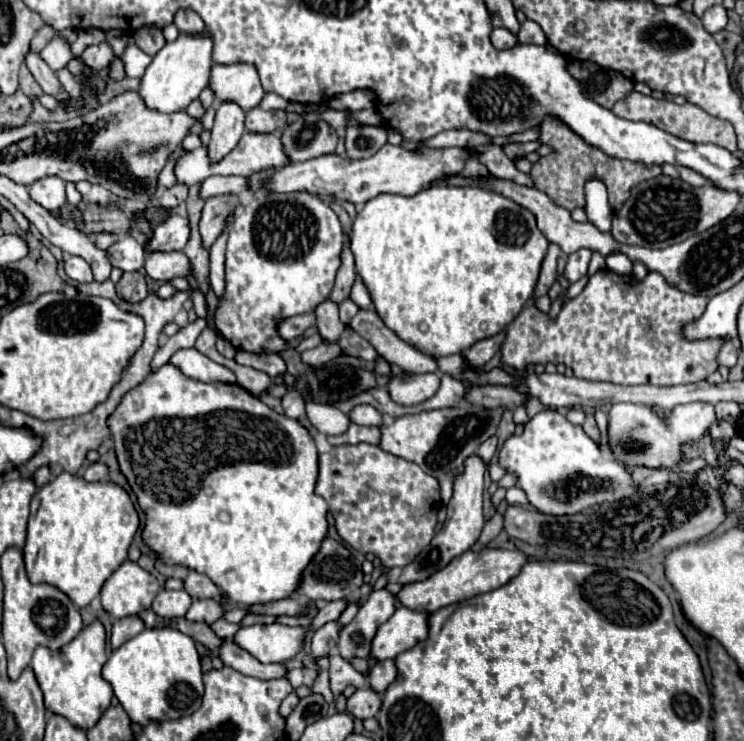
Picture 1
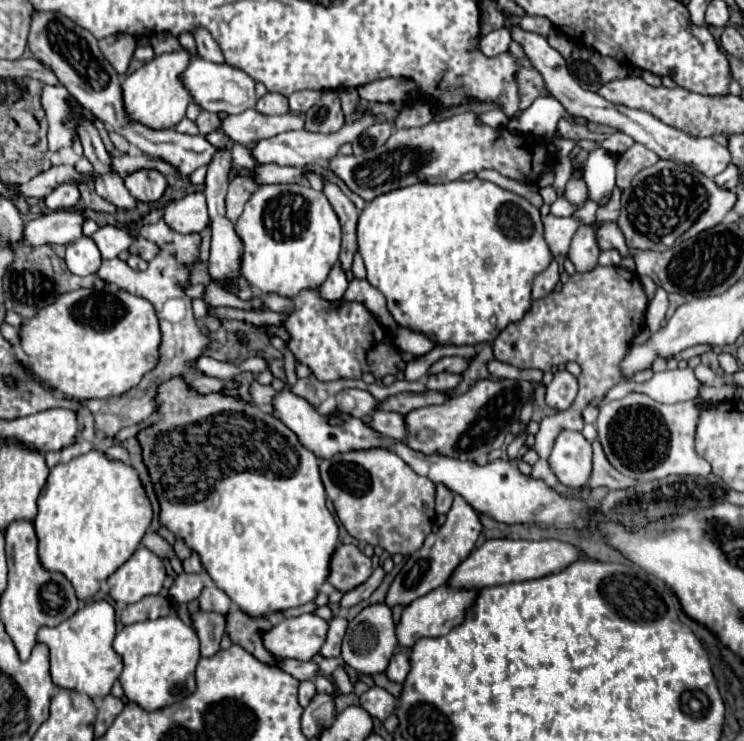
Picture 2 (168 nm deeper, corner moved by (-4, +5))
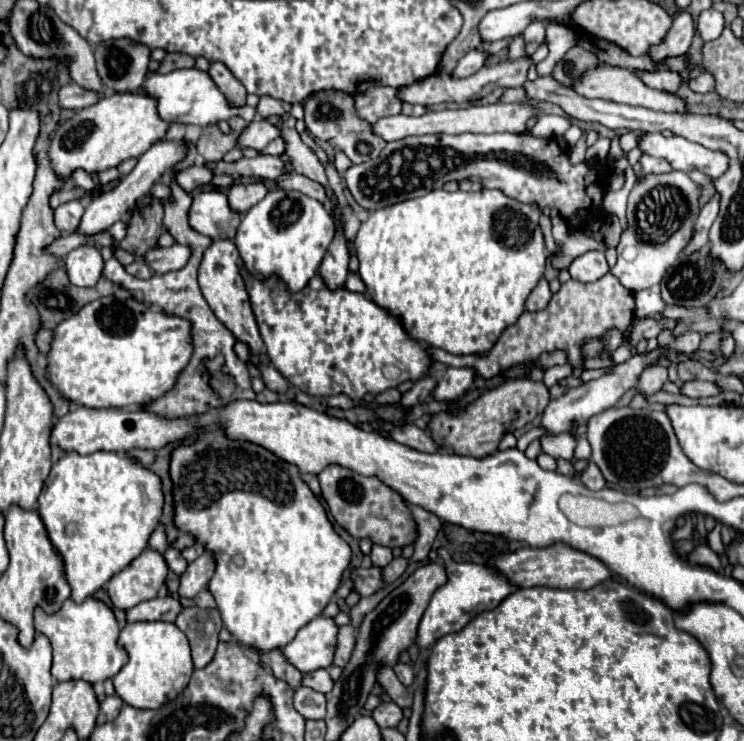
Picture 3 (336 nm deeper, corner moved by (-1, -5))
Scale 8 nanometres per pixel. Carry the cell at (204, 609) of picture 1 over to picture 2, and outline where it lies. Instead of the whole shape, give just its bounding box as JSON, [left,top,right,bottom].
[200,585,230,613]

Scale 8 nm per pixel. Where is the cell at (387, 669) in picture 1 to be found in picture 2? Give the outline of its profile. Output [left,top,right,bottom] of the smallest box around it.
[386,651,410,683]

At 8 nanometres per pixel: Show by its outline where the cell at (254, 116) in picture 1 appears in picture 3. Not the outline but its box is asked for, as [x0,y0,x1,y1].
[257,97,291,119]

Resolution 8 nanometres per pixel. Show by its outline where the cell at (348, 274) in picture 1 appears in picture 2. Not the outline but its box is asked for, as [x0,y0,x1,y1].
[324,181,358,271]

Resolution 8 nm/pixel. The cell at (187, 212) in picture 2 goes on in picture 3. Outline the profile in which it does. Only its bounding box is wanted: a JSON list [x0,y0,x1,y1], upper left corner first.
[189,191,241,239]

